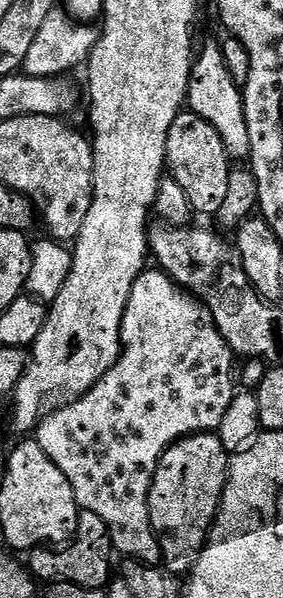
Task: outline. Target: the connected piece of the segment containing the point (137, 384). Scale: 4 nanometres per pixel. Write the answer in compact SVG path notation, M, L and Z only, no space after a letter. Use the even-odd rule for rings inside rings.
M156 268L145 269L144 273L138 276L138 280L134 280L134 288L130 292L130 300L126 304L124 319L118 328L119 338L120 351L116 360L113 361L112 367L82 397L75 398L72 402L45 413L44 417L36 424L34 441L42 448L42 452L46 452L46 456L50 456L50 460L54 460L54 464L58 464L62 476L66 476L66 480L70 480L70 488L74 488L77 506L81 510L94 512L94 516L102 516L108 529L108 535L112 537L113 547L119 553L121 550L124 556L131 556L136 560L148 560L148 557L151 554L155 555L158 550L148 511L148 493L158 460L163 456L165 450L168 450L180 438L185 438L188 434L212 432L222 424L223 416L231 406L234 395L234 389L232 389L232 382L234 386L233 355L230 353L228 341L216 330L216 325L212 322L210 312L204 307L204 303L193 297L191 293L185 292L167 274Z

